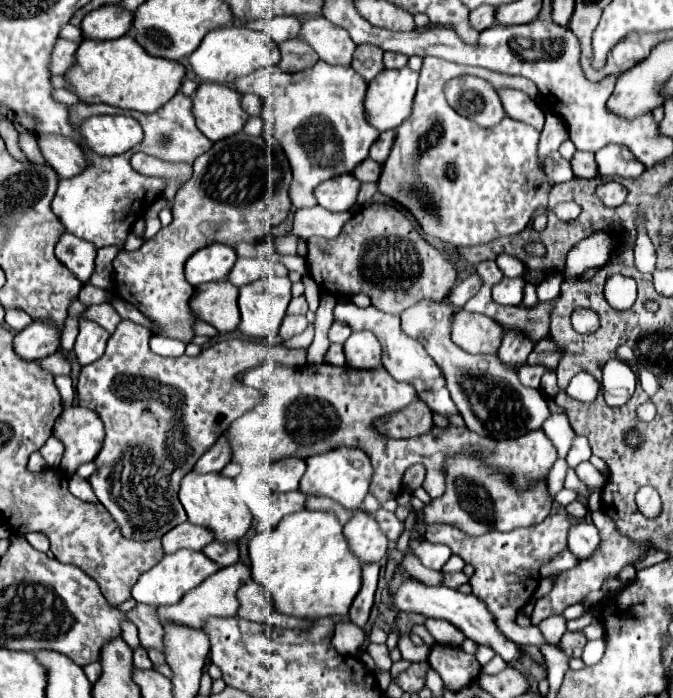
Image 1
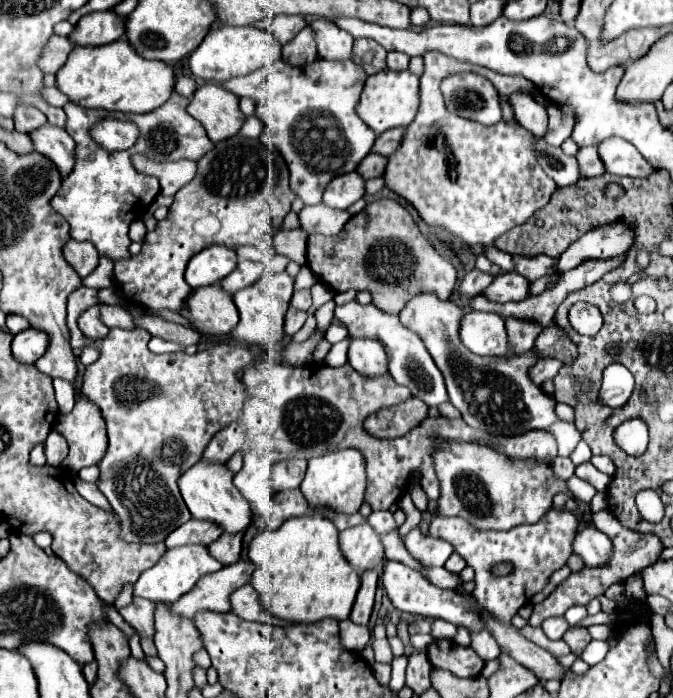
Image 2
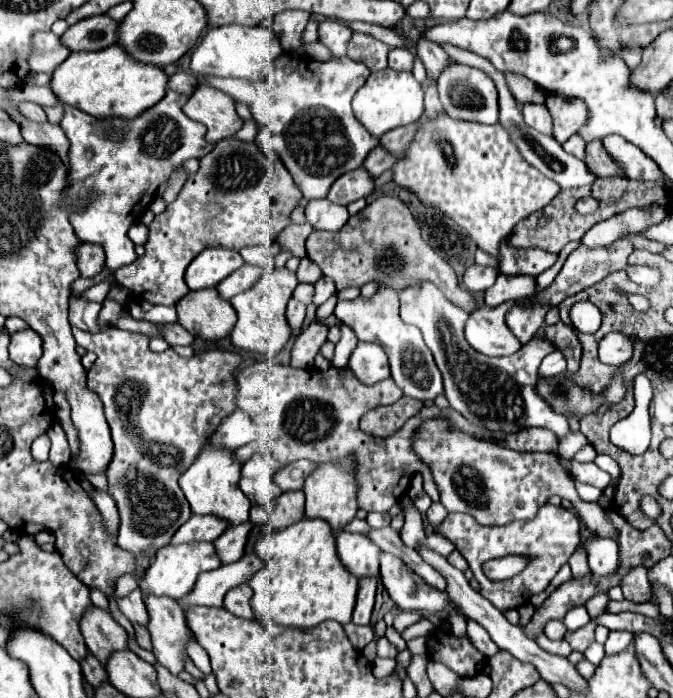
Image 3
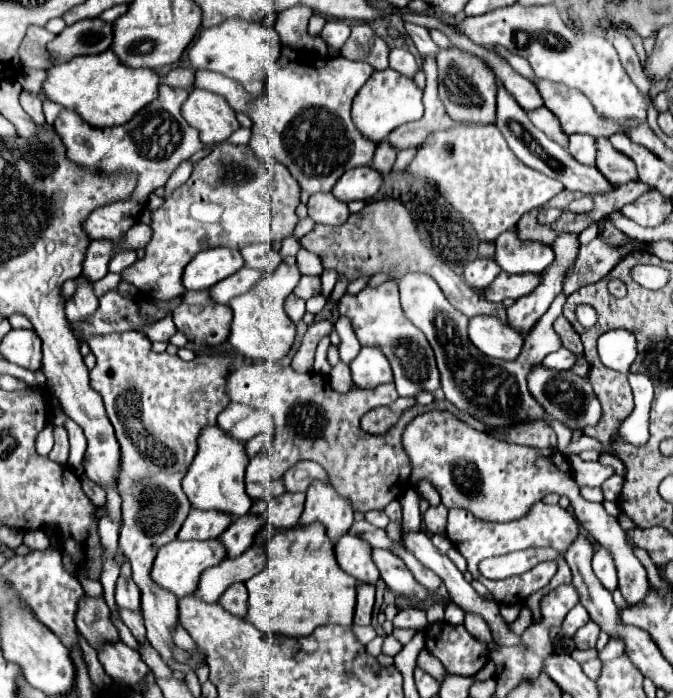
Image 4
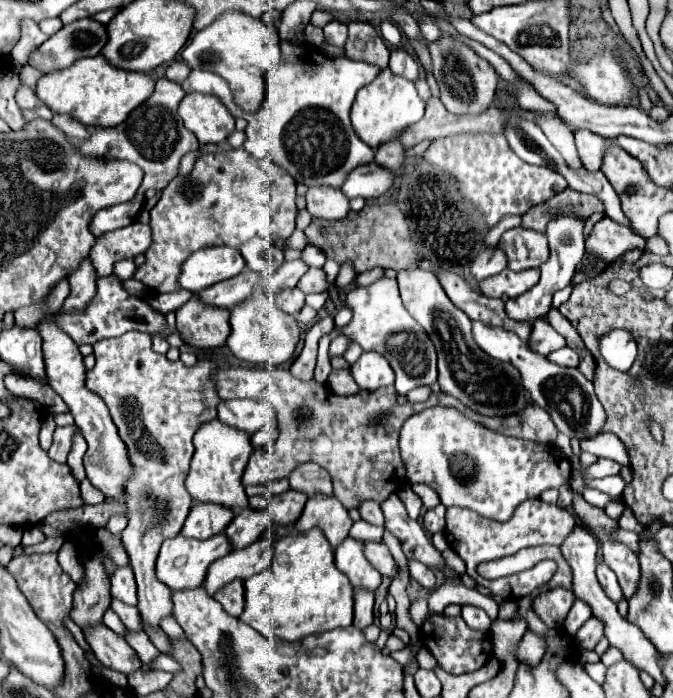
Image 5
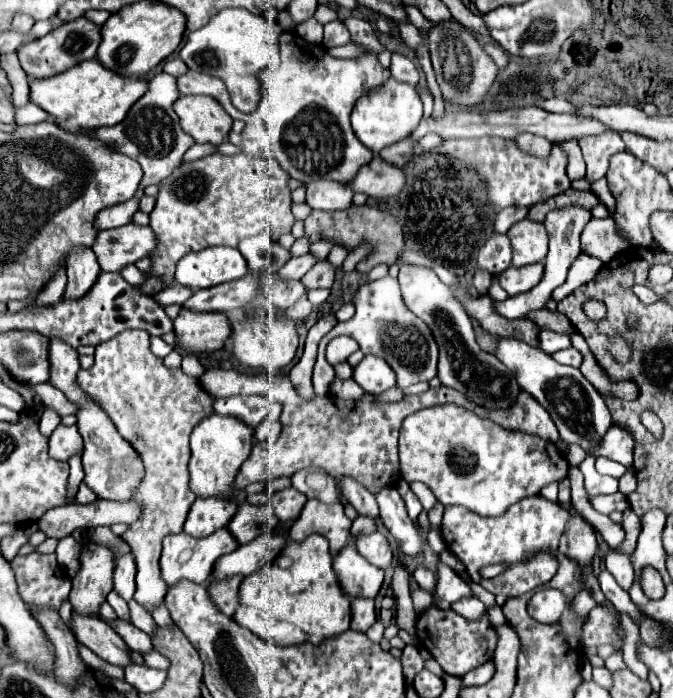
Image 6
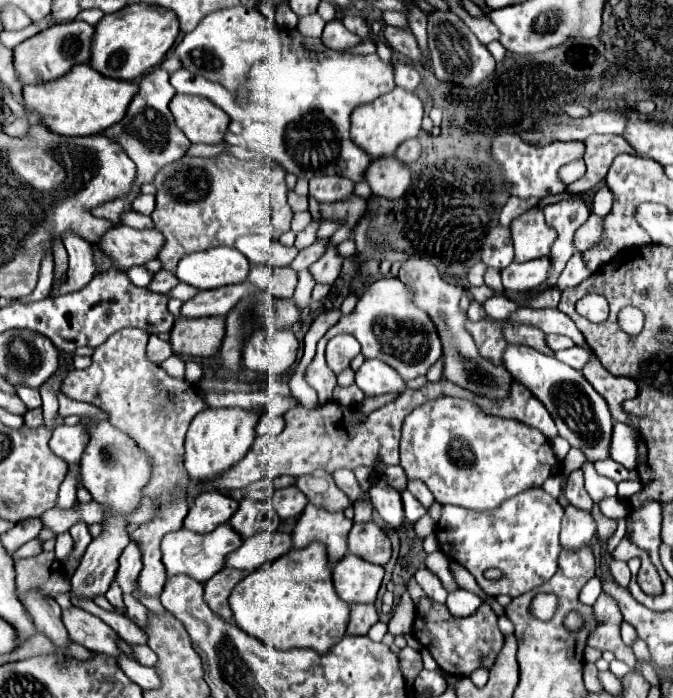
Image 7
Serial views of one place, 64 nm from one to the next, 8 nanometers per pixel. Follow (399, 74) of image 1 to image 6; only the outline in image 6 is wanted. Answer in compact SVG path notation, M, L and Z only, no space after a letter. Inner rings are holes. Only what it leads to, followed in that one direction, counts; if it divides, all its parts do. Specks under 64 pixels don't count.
M394 78L382 84L376 92L362 96L352 110L352 130L358 136L358 140L374 154L378 154L386 146L400 142L402 138L412 136L420 120L422 120L422 100L416 88L396 82Z

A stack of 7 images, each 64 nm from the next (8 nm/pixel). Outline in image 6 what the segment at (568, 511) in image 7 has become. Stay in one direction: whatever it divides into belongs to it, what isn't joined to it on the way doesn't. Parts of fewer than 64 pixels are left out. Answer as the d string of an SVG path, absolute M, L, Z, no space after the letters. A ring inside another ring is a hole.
M570 512L568 528L564 530L564 534L560 538L560 548L558 550L580 562L582 572L586 576L584 588L590 590L596 596L598 604L608 604L606 596L600 590L598 578L592 572L592 558L594 558L596 548L598 548L598 542L596 542L596 530L594 530L594 526L590 522L586 522L580 514Z

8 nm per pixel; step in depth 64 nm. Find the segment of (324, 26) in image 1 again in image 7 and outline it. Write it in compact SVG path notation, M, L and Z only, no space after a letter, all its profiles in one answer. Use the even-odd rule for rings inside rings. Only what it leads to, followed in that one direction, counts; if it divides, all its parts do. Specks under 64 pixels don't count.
M332 20L332 22L326 24L326 28L322 32L322 42L328 48L334 48L334 50L346 50L346 48L352 48L352 46L360 44L362 40L360 40L360 36L346 30L340 20Z

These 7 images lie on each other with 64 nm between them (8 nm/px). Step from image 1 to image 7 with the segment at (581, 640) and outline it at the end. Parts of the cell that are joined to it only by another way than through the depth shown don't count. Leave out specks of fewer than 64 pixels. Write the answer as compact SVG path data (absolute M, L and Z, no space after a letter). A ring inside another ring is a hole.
M602 592L594 604L594 614L598 628L590 634L588 646L598 650L610 650L614 656L630 666L630 672L636 672L636 656L632 656L630 646L624 646L620 638L620 608L612 596Z

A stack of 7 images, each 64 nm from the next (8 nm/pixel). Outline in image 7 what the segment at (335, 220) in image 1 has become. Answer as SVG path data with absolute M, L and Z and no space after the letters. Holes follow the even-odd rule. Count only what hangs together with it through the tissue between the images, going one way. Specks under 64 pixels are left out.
M316 176L310 180L310 196L318 202L344 200L354 192L354 182L344 176Z

